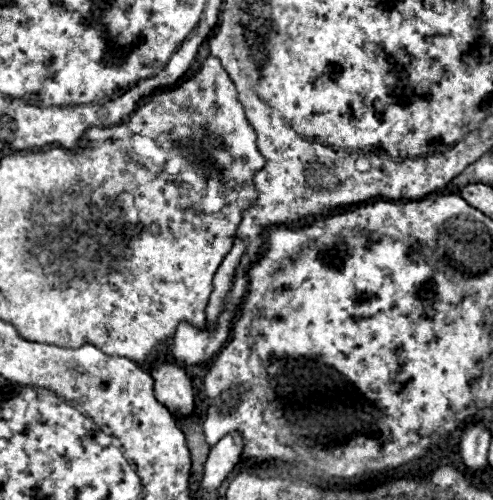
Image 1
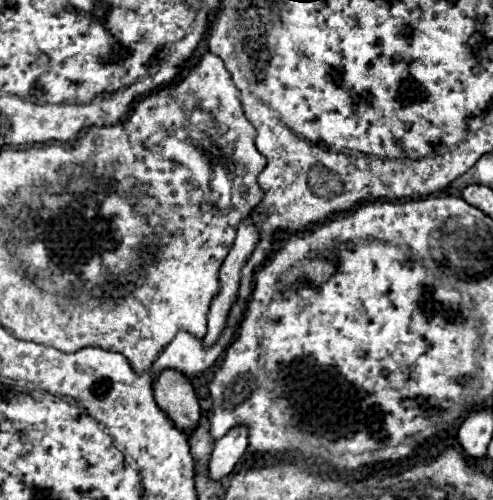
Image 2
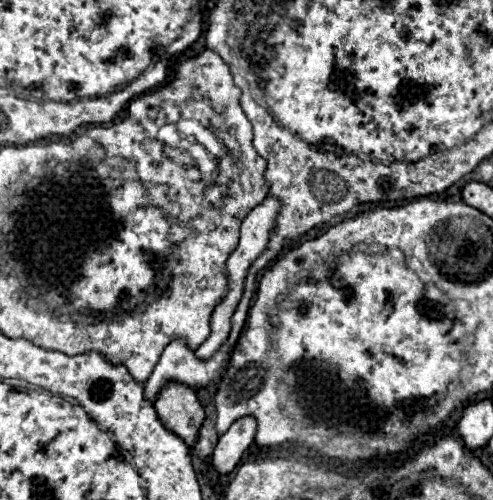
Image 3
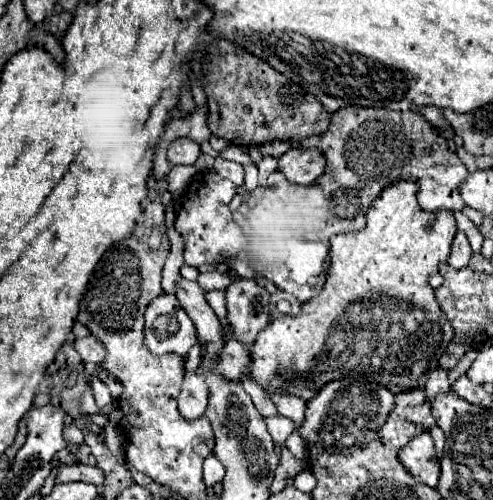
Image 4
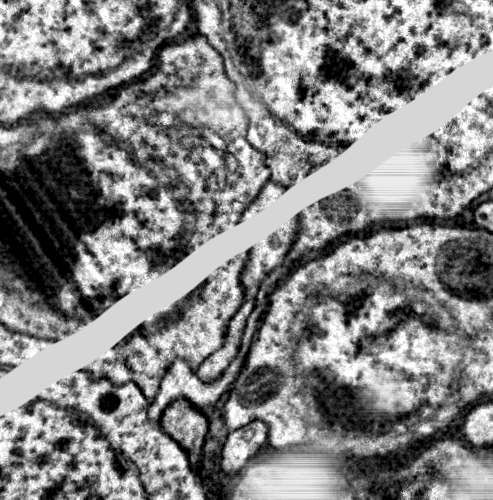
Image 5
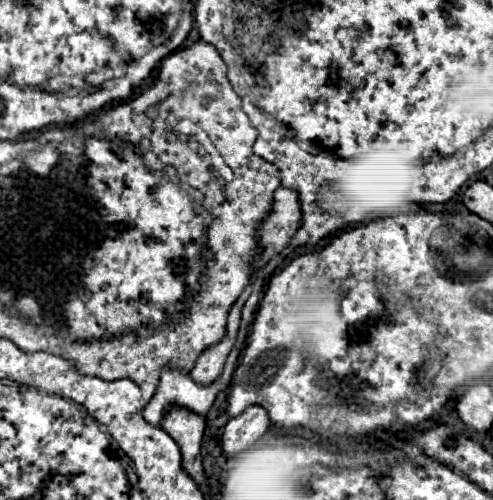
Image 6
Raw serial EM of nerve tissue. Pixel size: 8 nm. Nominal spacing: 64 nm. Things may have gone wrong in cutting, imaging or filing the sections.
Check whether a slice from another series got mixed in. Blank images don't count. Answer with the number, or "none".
4

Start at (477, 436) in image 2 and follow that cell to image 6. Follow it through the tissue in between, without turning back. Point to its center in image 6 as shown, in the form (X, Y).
(479, 407)

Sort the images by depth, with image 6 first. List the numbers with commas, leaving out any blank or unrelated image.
6, 5, 3, 2, 1

